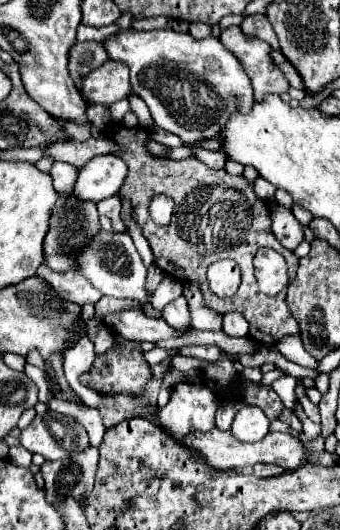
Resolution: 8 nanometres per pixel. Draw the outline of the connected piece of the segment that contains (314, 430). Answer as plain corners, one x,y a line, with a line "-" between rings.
299,402
295,404
295,410
293,410
293,413
299,418
302,424
302,432
305,434
305,438
307,438
309,442
313,442
313,440
321,434
321,424
315,424
315,422
309,420

